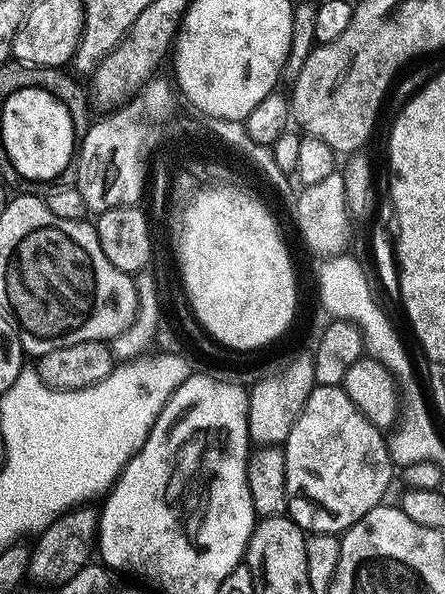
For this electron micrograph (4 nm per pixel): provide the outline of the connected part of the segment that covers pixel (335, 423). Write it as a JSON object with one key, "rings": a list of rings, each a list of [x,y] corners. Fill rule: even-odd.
{"rings":[[[319,384],[309,394],[284,441],[286,512],[306,534],[341,534],[387,499],[390,449],[383,429],[361,412],[336,384]]]}

